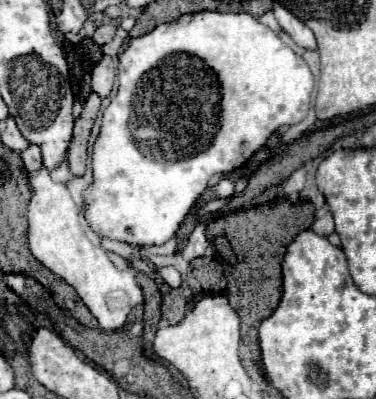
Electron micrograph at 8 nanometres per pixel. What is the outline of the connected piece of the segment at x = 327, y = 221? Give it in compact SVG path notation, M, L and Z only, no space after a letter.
M326 213L326 215L318 217L314 221L314 225L312 225L312 231L318 233L318 235L330 235L334 231L334 219L332 219L332 215Z

